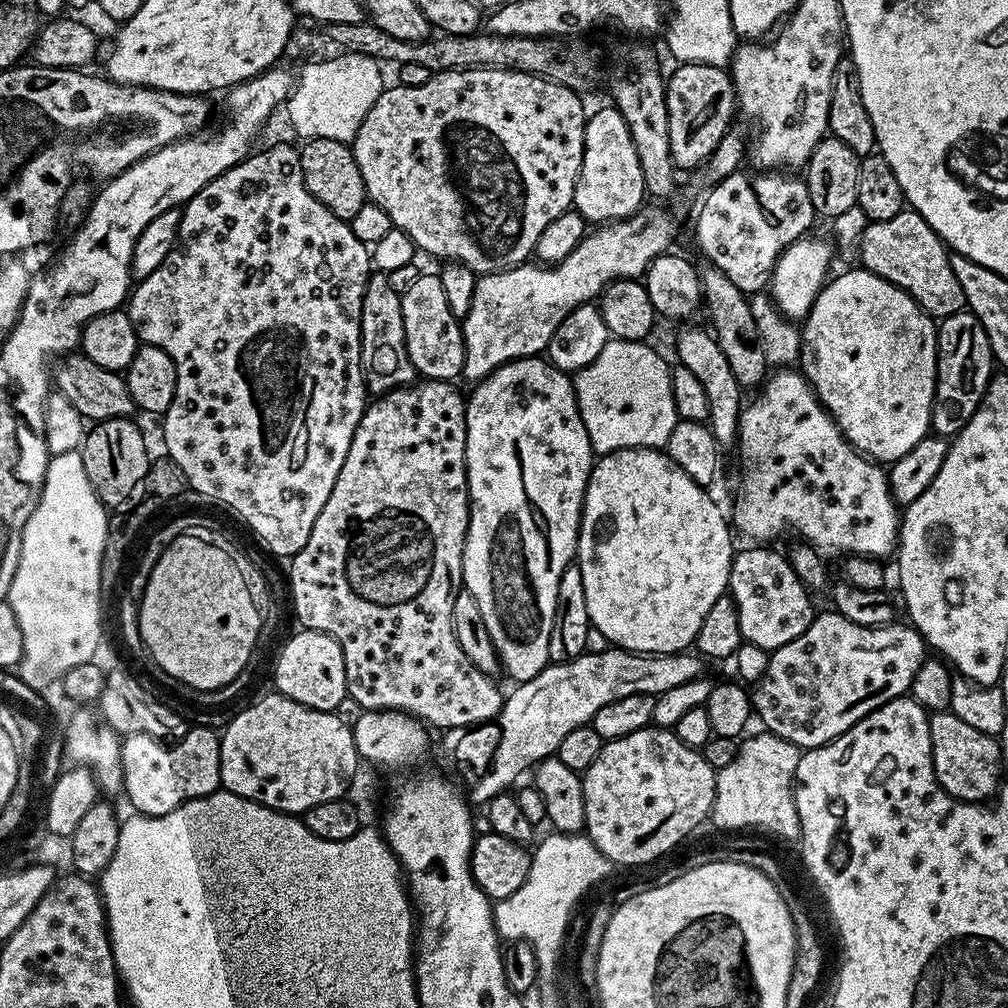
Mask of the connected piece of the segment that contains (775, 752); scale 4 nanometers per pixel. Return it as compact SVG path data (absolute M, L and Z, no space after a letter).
M761 732L752 737L745 737L737 747L735 757L720 768L716 774L715 798L712 803L710 822L722 830L738 828L769 828L769 830L786 839L795 841L800 836L800 819L794 799L795 776L802 750L796 744L786 742L769 732Z

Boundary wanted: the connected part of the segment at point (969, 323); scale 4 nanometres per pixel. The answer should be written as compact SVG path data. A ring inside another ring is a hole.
M970 310L943 317L936 334L936 393L932 399L931 431L937 436L955 438L984 403L984 392L993 375L990 338L980 319Z

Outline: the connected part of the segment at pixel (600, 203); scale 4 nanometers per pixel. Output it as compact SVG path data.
M614 106L600 108L587 117L584 126L582 170L576 183L575 211L585 221L600 226L605 222L626 220L639 212L645 203L644 179L632 135L622 114Z

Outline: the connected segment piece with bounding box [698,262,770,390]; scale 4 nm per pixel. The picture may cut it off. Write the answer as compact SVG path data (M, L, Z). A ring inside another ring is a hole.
M704 262L699 265L698 279L702 289L702 300L706 305L706 312L708 308L708 316L712 319L711 331L715 335L718 346L722 346L722 354L726 354L726 362L730 362L730 370L734 370L734 378L738 378L741 389L759 389L769 375L770 365L767 362L766 354L763 352L762 338L759 337L754 314L751 313L749 297L742 290L738 290L738 286L734 286L734 282L730 282L730 278L726 278L726 274L722 274L710 263Z

